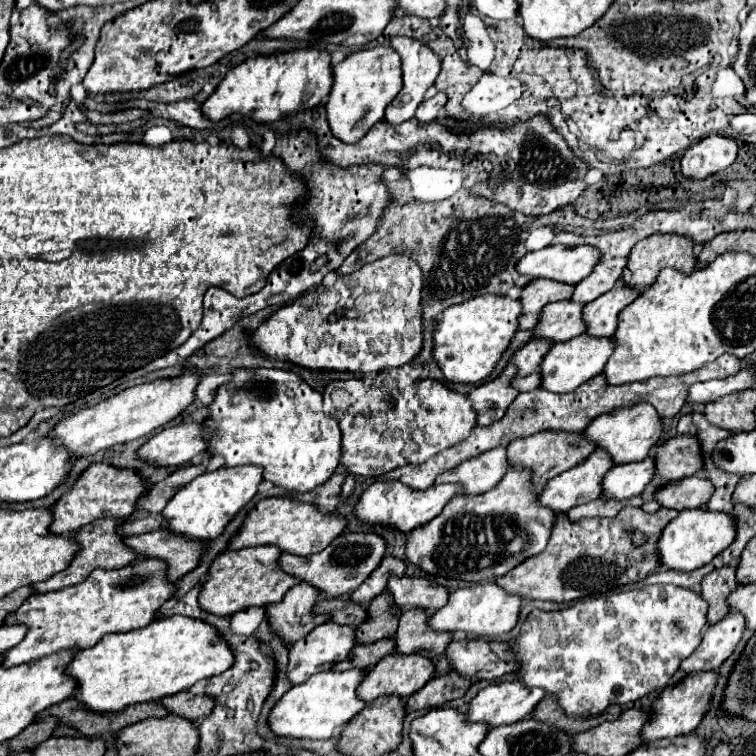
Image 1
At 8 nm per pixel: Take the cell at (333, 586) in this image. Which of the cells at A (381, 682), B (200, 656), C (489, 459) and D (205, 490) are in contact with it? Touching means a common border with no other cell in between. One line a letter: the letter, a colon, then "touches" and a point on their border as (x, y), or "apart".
A: apart
B: apart
C: apart
D: apart

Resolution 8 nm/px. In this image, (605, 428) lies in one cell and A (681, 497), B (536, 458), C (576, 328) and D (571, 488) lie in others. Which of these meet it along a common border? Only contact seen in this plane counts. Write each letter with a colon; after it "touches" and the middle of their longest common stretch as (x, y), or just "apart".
A: apart
B: touches (587, 440)
C: apart
D: touches (607, 453)

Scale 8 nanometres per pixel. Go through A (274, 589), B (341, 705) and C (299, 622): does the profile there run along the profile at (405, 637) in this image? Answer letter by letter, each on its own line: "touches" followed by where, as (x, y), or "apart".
A: apart
B: apart
C: apart

